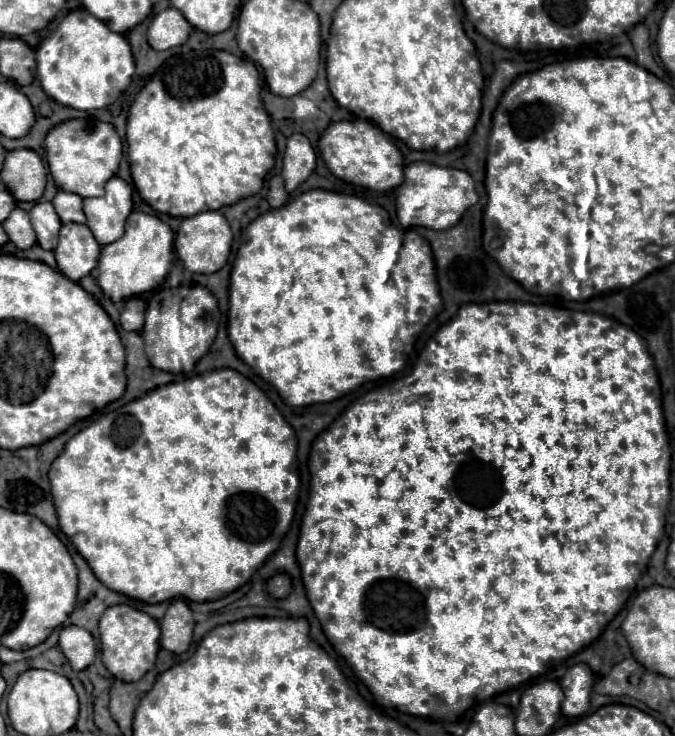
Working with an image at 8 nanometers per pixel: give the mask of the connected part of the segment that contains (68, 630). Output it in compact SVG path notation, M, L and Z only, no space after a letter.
M64 626L60 632L58 646L62 648L64 656L68 658L68 662L76 672L88 668L94 662L96 656L94 638L88 630L80 626Z

